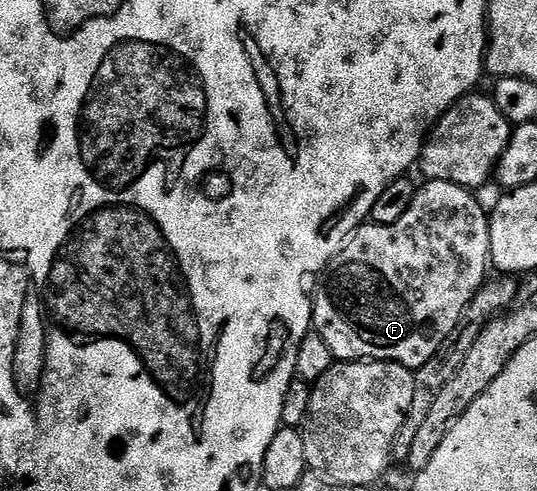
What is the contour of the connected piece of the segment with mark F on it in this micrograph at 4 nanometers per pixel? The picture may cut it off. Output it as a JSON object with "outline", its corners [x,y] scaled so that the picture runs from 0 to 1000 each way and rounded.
{"outline":[[[790,369],[775,385],[769,399],[769,415],[762,415],[762,426],[754,430],[754,440],[739,448],[739,456],[702,456],[691,452],[678,456],[639,495],[639,501],[598,554],[592,568],[594,593],[583,599],[583,672],[613,701],[620,725],[633,737],[665,737],[670,733],[696,733],[700,737],[737,737],[767,758],[782,754],[806,725],[814,725],[814,709],[836,692],[844,668],[851,668],[851,652],[858,652],[858,635],[881,611],[886,595],[899,585],[899,576],[911,564],[911,536],[914,515],[911,513],[911,436],[890,411],[886,397],[879,389],[858,383],[851,375],[834,371],[797,371]]]}

